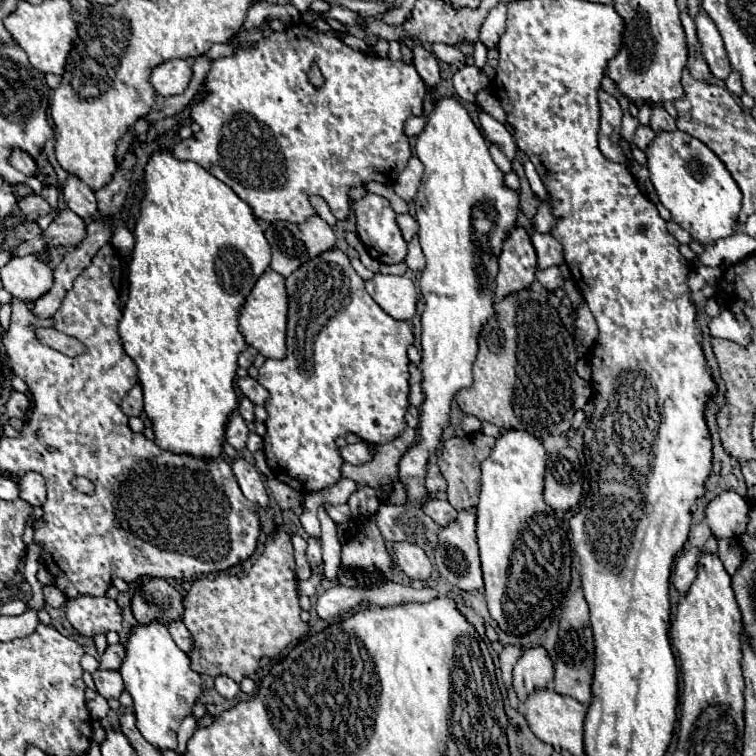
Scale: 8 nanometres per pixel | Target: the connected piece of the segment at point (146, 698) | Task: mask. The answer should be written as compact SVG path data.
M161 623L137 625L127 639L127 655L121 665L125 689L135 701L135 719L139 733L159 751L177 749L177 729L191 715L201 695L201 675L191 669L189 657L175 645L169 631Z

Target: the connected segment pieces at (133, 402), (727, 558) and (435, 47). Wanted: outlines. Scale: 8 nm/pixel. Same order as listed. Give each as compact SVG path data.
M135 385L127 395L125 399L121 401L121 409L127 417L137 417L141 415L143 411L143 391L141 391L141 385Z
M719 539L719 559L723 561L723 567L729 575L735 573L739 563L743 561L743 553L739 553L739 545L735 539Z
M433 43L431 51L433 51L433 55L439 61L445 61L445 63L465 63L465 55L457 47L443 45L443 43Z

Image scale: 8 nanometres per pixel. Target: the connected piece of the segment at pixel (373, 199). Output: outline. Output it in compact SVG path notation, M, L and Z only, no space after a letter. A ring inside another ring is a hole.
M369 193L361 201L355 201L357 235L365 243L367 251L379 263L401 263L407 255L407 243L397 227L395 211L385 197Z

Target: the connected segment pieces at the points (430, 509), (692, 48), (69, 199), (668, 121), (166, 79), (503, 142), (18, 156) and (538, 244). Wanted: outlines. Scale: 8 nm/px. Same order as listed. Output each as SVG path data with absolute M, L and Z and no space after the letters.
M431 497L431 501L423 503L423 511L441 527L447 527L451 521L455 521L457 511L449 505L449 501L439 501L435 497Z
M687 11L681 13L681 21L685 27L685 35L687 35L687 47L689 47L689 73L699 79L699 81L709 81L711 79L711 71L707 61L701 55L701 45L697 39L697 31L695 31L695 23L693 19L687 15Z
M69 175L63 183L63 197L67 207L77 213L81 219L91 219L97 213L95 193L77 177Z
M653 107L653 115L651 115L651 125L649 125L655 133L661 131L675 131L675 119L663 109L663 107Z
M173 59L167 63L161 63L159 67L153 69L151 73L151 85L155 91L163 97L173 97L179 95L187 89L191 81L191 61L187 59Z
M483 111L479 113L479 125L481 125L481 131L483 131L485 139L487 139L489 143L497 145L497 147L513 161L513 159L515 159L517 145L515 145L511 133L505 129L505 125L499 123L499 121L495 121L491 115L487 115L487 113L483 113Z
M15 149L15 151L11 153L11 165L13 165L15 169L19 169L21 173L25 173L25 175L33 175L33 173L35 173L35 161L33 161L27 153L23 153L23 151L19 151L19 149Z
M533 233L531 241L537 254L537 267L546 269L564 262L563 248L551 233Z

